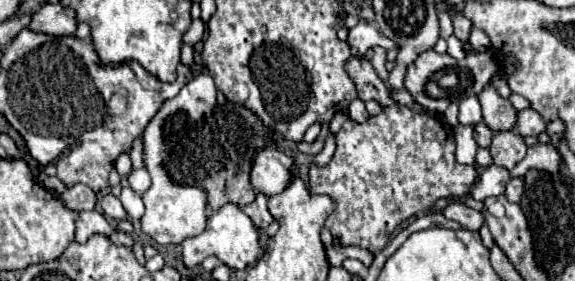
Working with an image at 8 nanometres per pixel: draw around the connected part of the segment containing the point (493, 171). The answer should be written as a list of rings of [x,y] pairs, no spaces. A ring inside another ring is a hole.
[[[491,164],[483,170],[477,184],[471,188],[471,196],[475,200],[485,200],[489,196],[499,196],[505,192],[505,184],[509,182],[509,172],[497,172],[497,166]]]

